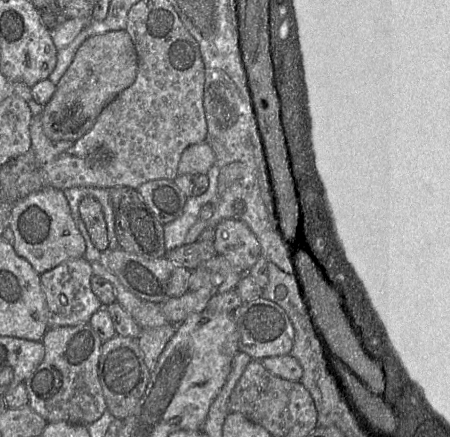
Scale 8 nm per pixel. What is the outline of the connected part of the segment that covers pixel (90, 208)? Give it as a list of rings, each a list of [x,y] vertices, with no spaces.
[[[84,197],[78,208],[92,243],[100,252],[106,251],[108,249],[107,228],[100,203],[93,197]]]

